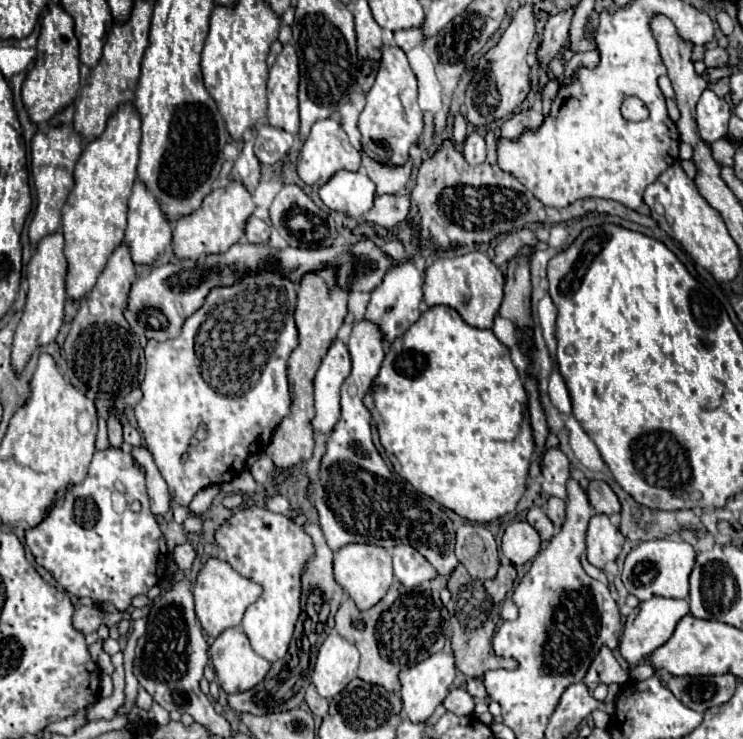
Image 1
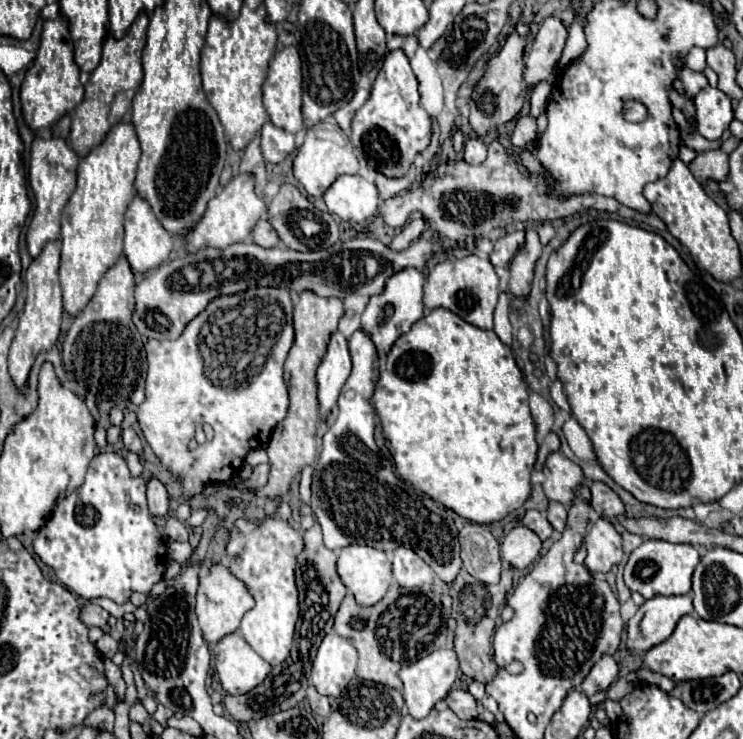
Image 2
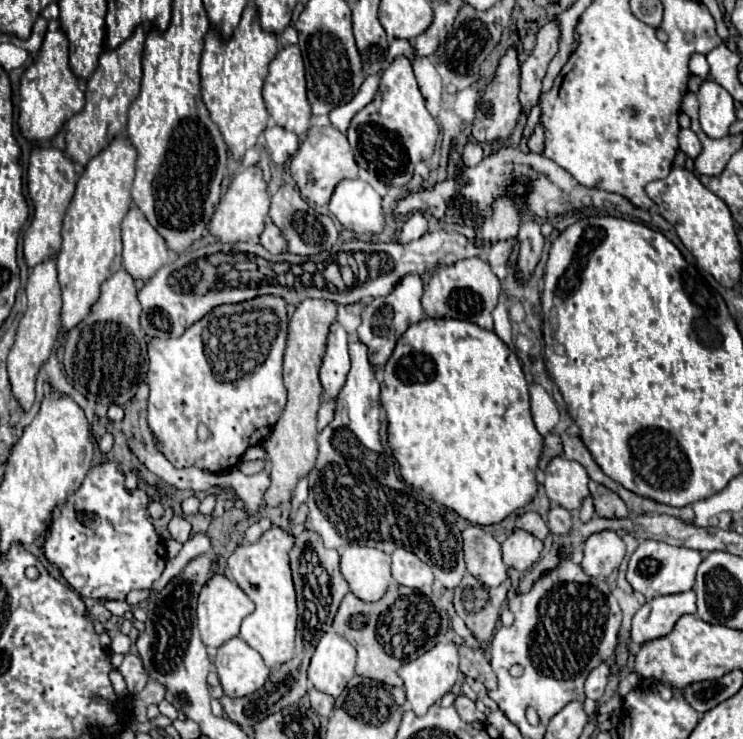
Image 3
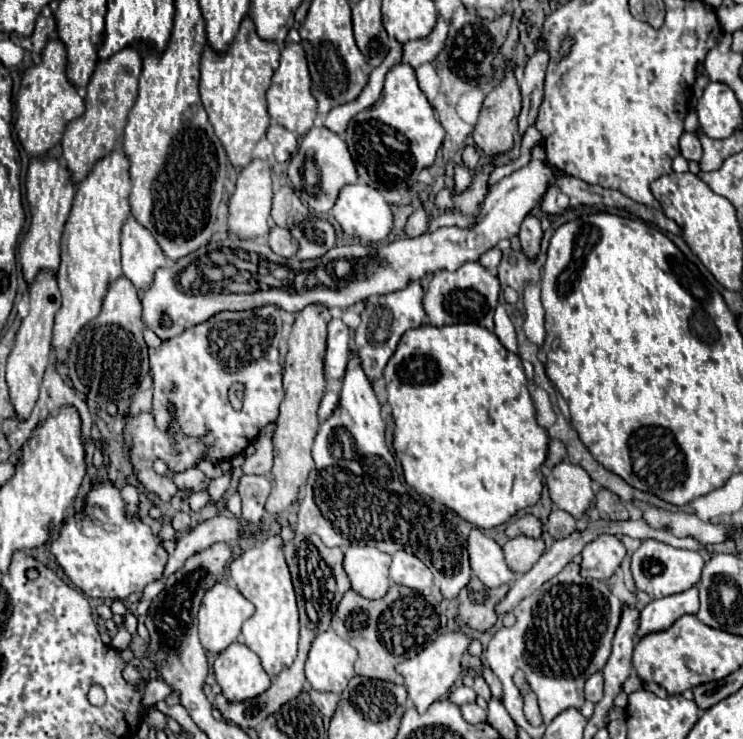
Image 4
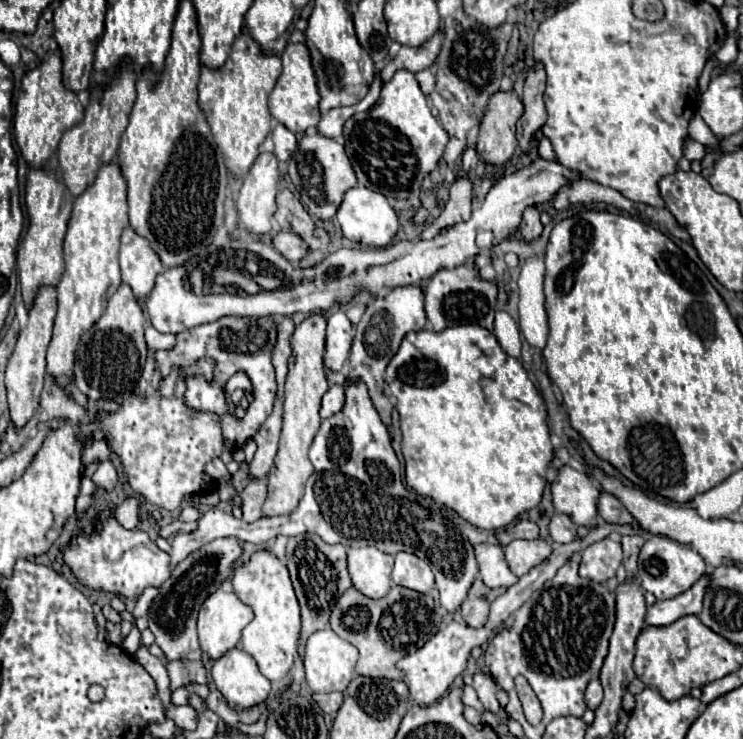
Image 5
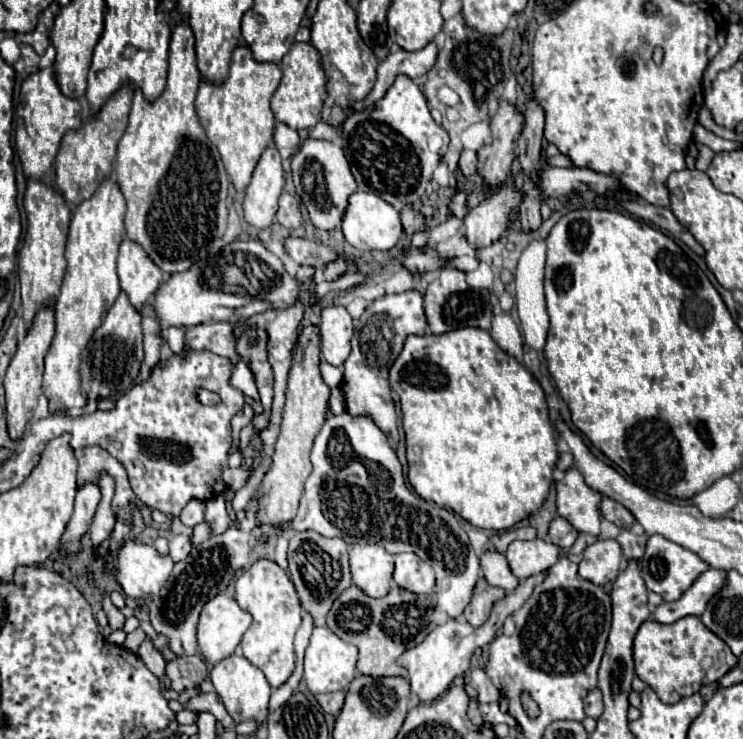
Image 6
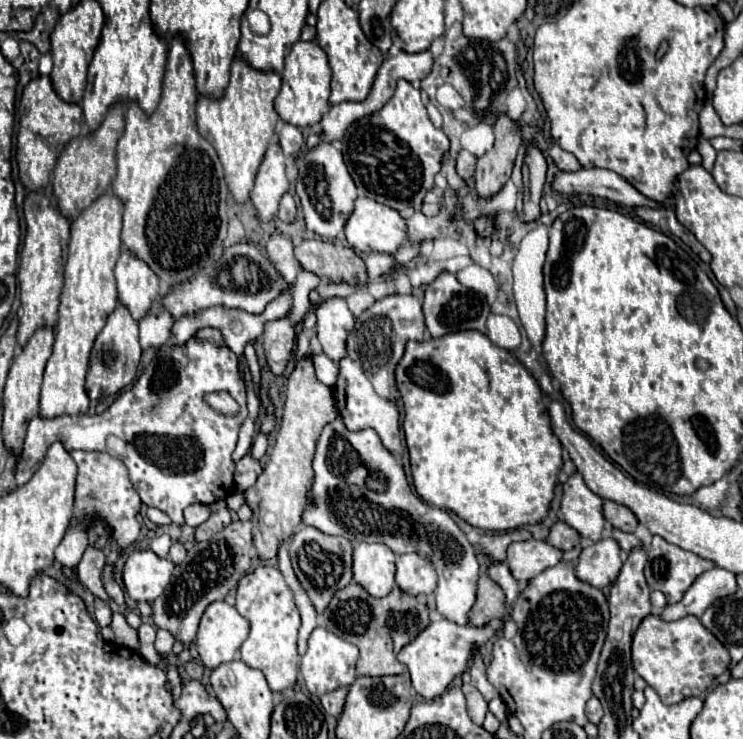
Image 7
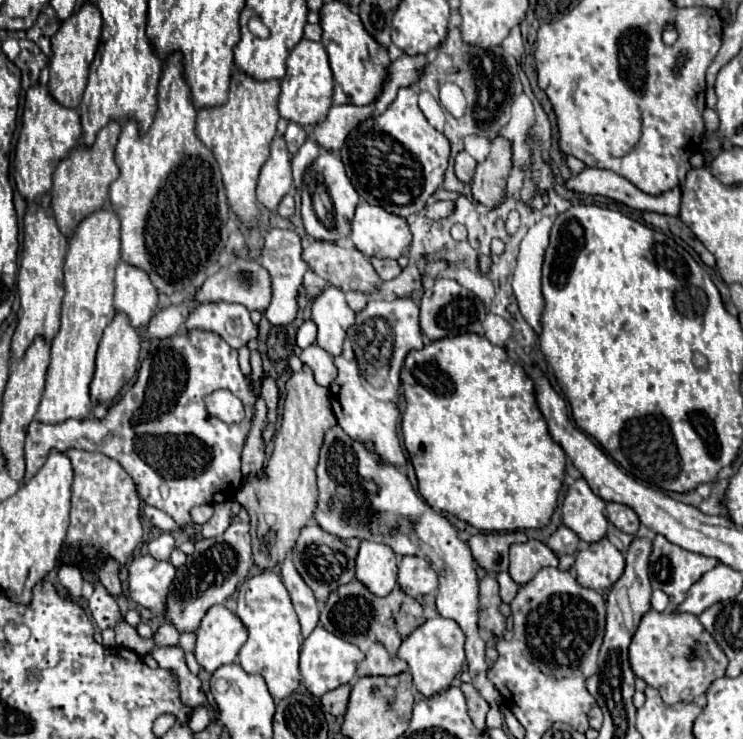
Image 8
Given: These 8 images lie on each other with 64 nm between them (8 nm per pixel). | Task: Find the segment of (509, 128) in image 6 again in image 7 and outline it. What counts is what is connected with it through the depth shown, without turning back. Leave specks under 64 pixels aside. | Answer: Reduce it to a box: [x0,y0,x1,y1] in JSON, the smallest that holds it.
[476,114,532,198]

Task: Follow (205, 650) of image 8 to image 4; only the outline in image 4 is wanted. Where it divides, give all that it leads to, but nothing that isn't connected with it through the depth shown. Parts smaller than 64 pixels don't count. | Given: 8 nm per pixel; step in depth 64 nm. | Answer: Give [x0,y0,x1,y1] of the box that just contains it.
[198,580,254,654]

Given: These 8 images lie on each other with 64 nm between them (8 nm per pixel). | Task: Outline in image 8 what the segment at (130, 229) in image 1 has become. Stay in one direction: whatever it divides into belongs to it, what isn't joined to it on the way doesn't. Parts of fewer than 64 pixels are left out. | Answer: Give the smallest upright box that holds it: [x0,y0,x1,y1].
[116,260,158,328]

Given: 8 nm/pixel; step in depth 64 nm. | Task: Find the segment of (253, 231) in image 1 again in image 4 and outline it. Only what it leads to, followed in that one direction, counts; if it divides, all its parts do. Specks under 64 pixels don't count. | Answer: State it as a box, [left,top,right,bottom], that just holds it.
[266,226,296,258]

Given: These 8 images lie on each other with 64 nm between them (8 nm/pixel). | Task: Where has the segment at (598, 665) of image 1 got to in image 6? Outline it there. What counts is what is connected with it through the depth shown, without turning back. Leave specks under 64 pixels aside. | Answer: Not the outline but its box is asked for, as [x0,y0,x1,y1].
[584,688,602,718]

